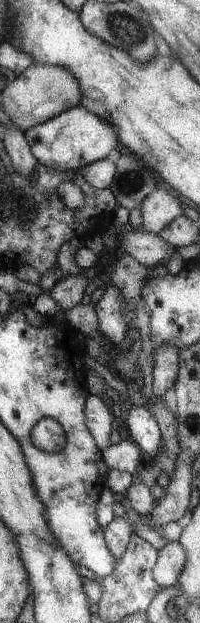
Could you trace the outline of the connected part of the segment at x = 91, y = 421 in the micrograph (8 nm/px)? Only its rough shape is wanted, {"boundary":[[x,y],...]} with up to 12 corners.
{"boundary":[[90,394],[87,425],[102,451],[115,419],[104,398]]}

